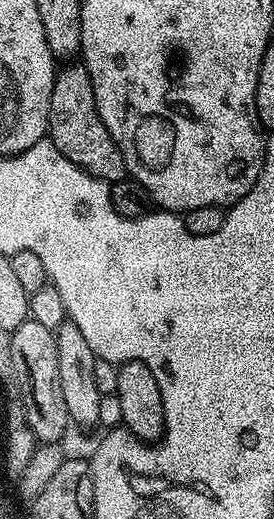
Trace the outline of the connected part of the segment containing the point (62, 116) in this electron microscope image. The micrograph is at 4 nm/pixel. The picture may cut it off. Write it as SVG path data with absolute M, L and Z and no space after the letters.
M67 64L58 71L53 84L53 96L49 108L49 141L56 146L77 168L89 172L102 182L114 184L128 177L127 165L101 116L97 112L97 100L93 96L93 80L87 67Z

